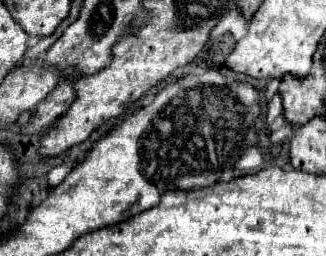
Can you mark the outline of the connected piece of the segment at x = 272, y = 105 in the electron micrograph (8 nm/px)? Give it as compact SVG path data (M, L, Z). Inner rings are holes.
M274 94L274 98L268 102L268 132L270 132L270 126L274 122L274 118L282 112L282 96L280 94Z

